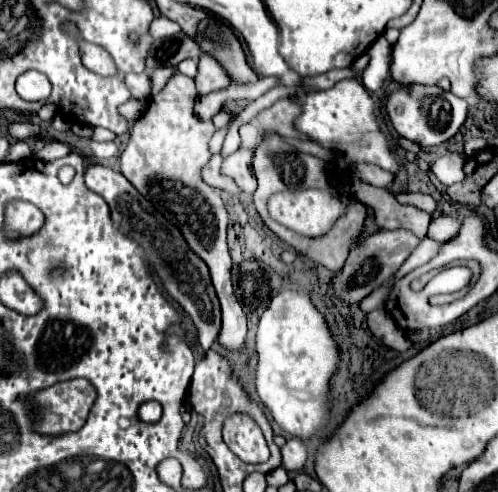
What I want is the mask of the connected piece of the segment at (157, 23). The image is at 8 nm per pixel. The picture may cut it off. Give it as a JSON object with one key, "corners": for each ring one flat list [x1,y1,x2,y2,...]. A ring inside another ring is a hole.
{"corners":[[158,16,154,18,154,22,150,24,150,32,154,38,166,38,166,36,172,36,176,32,180,32,180,26,172,20,168,20,166,16]]}

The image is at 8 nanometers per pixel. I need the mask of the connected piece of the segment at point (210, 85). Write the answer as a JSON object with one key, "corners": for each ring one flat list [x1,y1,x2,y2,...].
{"corners":[[202,54,200,62,198,62,198,76,196,76,196,88,198,94,210,94,214,90,222,90,230,84,230,76,228,72,224,72,224,68,220,68,218,60,212,60,212,56]]}

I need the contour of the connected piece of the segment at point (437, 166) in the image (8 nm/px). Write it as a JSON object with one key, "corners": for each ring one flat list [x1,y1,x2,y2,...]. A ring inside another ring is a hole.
{"corners":[[444,152,432,164,432,172,444,186,452,186,456,182,462,182,462,174,464,174,462,164,464,160,456,152]]}

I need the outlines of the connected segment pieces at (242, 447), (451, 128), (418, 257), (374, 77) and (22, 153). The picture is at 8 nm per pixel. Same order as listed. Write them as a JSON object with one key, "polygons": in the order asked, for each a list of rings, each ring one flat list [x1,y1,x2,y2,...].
{"polygons":[[[236,414,230,418,230,422,224,424,224,440,244,462,258,464,266,462,270,456,262,430,246,414]],[[412,84,408,90,396,90,392,94,388,98,386,110,388,110,392,126,396,128,396,132,400,136,404,136,420,146,430,148,430,146,450,140,460,130,460,126,464,124,466,114,468,114,468,104,466,104,466,100,462,100,450,92,444,92,438,86]],[[424,238,424,242,420,242,420,246,418,246,418,248,412,252,412,256,400,266,400,270,392,276,392,280,406,276,408,272,412,272,412,270,418,268,418,266,424,266,428,260,432,260,432,258,440,252,440,248,442,248,442,242,436,242,436,240,432,240,432,238]],[[380,36,372,42,372,46,368,48,368,54,370,54,370,64,362,72,362,82,370,92,378,92,382,90,384,82,390,78,392,46,384,36]],[[18,140,10,146,8,150,8,158,6,162,18,162,24,158,28,158,32,155,32,151,29,145,24,140]]]}

